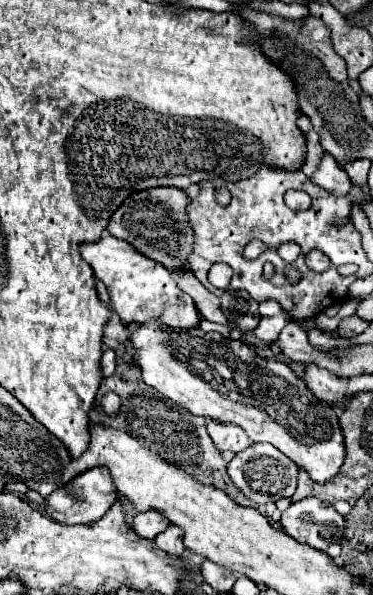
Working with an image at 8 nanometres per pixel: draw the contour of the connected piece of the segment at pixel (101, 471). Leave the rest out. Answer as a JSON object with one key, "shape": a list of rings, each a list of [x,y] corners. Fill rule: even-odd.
{"shape":[[[93,467],[77,477],[73,477],[65,487],[53,491],[49,497],[45,497],[47,503],[47,515],[63,525],[89,525],[95,523],[105,515],[105,511],[111,507],[115,499],[115,489],[111,475],[105,467]]]}

